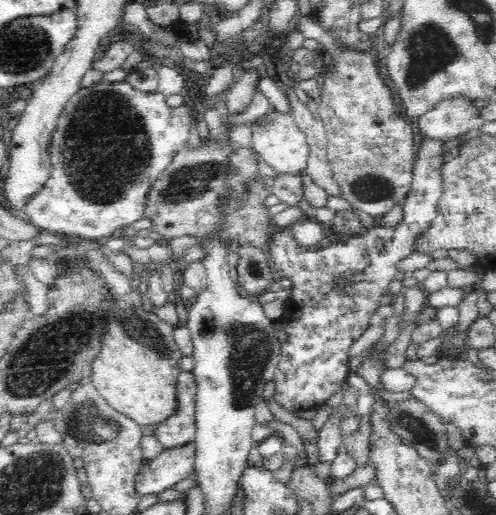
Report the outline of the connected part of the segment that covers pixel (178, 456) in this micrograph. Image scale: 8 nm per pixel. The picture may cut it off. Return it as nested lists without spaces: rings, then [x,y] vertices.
[[[195,445],[162,452],[135,477],[135,492],[139,497],[161,494],[190,476],[194,469]]]

